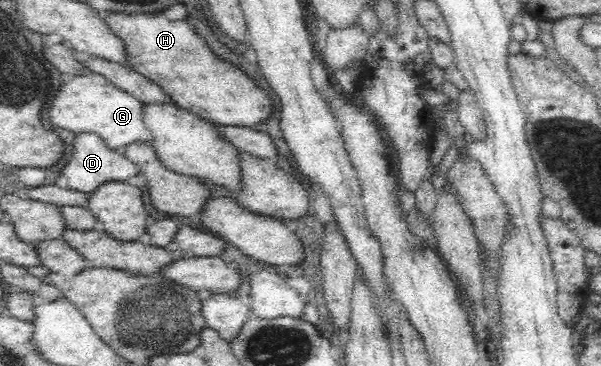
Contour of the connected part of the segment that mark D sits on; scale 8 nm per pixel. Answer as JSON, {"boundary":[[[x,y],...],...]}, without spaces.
{"boundary":[[[81,133],[75,135],[73,153],[60,175],[65,179],[65,187],[81,193],[91,193],[109,181],[125,182],[130,177],[135,177],[138,172],[140,171],[135,162],[129,160],[121,151],[109,148],[97,133]]]}

